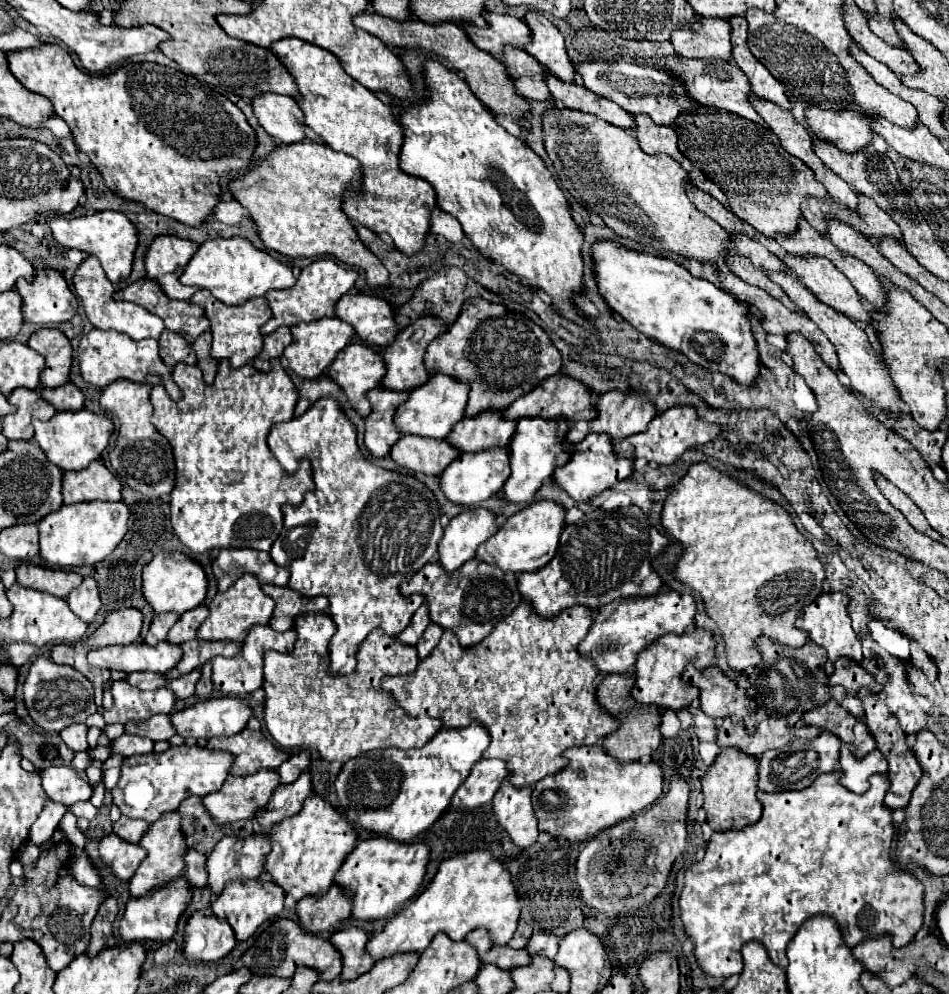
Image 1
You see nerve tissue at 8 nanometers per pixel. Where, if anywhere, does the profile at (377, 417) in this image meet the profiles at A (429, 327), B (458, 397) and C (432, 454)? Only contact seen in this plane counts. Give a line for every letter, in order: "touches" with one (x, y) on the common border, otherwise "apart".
A: touches (391, 390)
B: touches (394, 413)
C: touches (393, 444)

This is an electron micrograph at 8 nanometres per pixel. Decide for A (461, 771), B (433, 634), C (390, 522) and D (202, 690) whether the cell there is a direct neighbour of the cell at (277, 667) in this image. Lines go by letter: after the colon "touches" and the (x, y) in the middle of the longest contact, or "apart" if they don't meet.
A: touches (391, 747)
B: touches (417, 654)
C: touches (356, 647)
D: apart

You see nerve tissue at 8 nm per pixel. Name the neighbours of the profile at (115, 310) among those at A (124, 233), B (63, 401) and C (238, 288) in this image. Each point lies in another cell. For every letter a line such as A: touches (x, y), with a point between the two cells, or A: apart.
A: touches (103, 270)
B: apart
C: apart

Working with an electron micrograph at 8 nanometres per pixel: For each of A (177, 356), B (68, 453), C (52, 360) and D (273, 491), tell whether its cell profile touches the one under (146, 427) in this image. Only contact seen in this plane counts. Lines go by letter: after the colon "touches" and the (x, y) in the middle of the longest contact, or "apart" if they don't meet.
A: apart
B: touches (111, 419)
C: apart
D: touches (166, 440)

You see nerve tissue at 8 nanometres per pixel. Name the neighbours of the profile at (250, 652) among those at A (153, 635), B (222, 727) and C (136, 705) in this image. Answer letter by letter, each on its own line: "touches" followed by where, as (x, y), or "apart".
A: apart
B: touches (233, 696)
C: apart

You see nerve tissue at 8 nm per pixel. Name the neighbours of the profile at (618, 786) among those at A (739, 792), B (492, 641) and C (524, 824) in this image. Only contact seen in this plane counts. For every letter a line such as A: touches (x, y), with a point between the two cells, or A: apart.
A: apart
B: touches (550, 774)
C: touches (533, 810)

